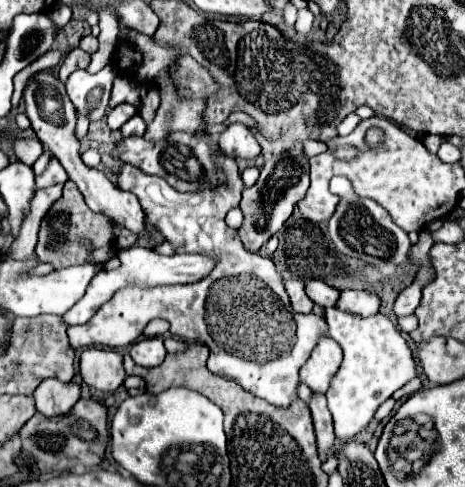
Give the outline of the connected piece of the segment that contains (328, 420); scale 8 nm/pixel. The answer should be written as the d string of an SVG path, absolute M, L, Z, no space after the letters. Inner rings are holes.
M314 393L312 401L310 401L310 411L312 411L316 439L318 439L318 455L322 461L326 461L328 453L334 451L334 445L336 445L332 417L330 417L330 411L326 407L326 397L320 393Z

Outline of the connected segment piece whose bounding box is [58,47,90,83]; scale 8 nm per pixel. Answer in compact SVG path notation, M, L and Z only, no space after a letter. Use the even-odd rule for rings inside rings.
M76 47L76 49L72 49L72 51L66 55L64 63L60 65L58 79L60 79L62 83L66 83L66 81L68 81L68 75L70 75L72 71L86 69L88 65L90 65L90 53L86 53L86 51L82 51L80 47Z

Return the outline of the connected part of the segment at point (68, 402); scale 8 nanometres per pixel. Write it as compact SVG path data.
M44 379L38 389L34 391L36 409L46 415L64 415L68 413L80 399L80 385L76 383L62 383L58 379Z

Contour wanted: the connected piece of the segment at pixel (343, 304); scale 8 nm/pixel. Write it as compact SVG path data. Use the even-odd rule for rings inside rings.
M342 291L338 299L338 309L360 315L360 317L370 317L376 315L380 309L380 297L370 291Z

